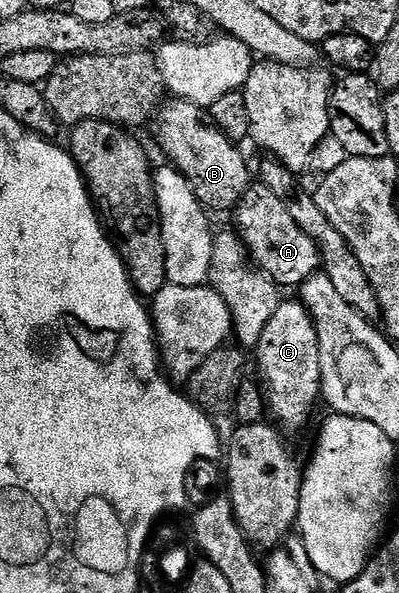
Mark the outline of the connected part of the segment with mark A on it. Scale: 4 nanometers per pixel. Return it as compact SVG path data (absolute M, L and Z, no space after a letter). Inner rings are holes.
M251 186L236 209L237 216L236 231L249 250L251 260L283 289L297 289L322 268L316 242L312 242L312 238L308 238L308 234L296 226L292 214L288 214L288 206L284 206L284 202L276 198L272 190Z

